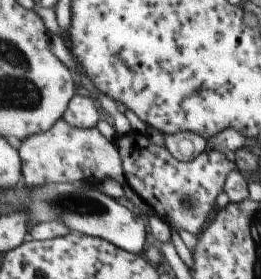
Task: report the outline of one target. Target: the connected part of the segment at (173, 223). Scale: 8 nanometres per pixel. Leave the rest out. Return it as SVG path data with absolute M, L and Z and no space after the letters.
M133 131L118 135L113 143L121 159L125 183L158 219L168 227L198 235L204 219L214 209L216 195L223 191L226 174L236 168L222 152L205 149L194 159L178 161L165 147L150 143L146 134Z

